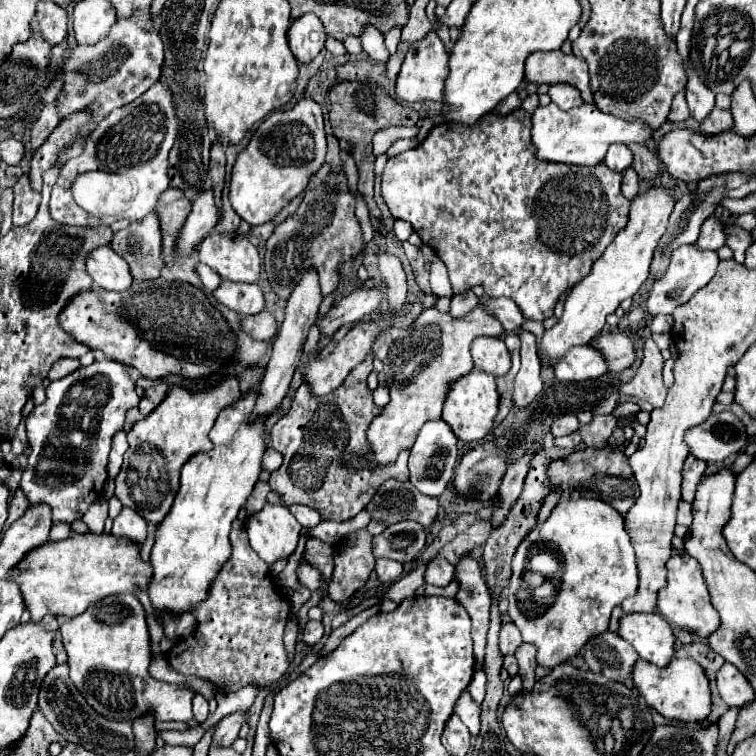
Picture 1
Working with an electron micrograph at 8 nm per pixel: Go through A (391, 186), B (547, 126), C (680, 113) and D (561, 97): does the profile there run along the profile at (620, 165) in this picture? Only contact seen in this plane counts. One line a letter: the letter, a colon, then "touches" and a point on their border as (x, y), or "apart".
A: touches (612, 169)
B: touches (611, 145)
C: apart
D: apart

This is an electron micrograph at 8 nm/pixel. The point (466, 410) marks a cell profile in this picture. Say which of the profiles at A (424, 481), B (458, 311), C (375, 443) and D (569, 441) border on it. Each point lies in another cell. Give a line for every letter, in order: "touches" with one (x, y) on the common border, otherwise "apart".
A: touches (450, 428)
B: apart
C: touches (451, 389)
D: apart

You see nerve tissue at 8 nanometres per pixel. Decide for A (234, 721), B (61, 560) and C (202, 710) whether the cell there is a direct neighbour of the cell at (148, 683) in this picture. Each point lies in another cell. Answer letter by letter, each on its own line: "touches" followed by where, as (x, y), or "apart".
A: apart
B: touches (100, 599)
C: touches (191, 705)

